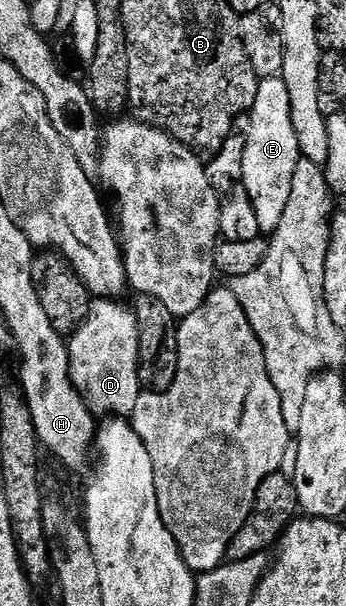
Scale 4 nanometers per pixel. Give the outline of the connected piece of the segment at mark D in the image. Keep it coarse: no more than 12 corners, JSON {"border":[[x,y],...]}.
{"border":[[93,300],[67,342],[72,384],[97,414],[138,403],[140,332]]}

